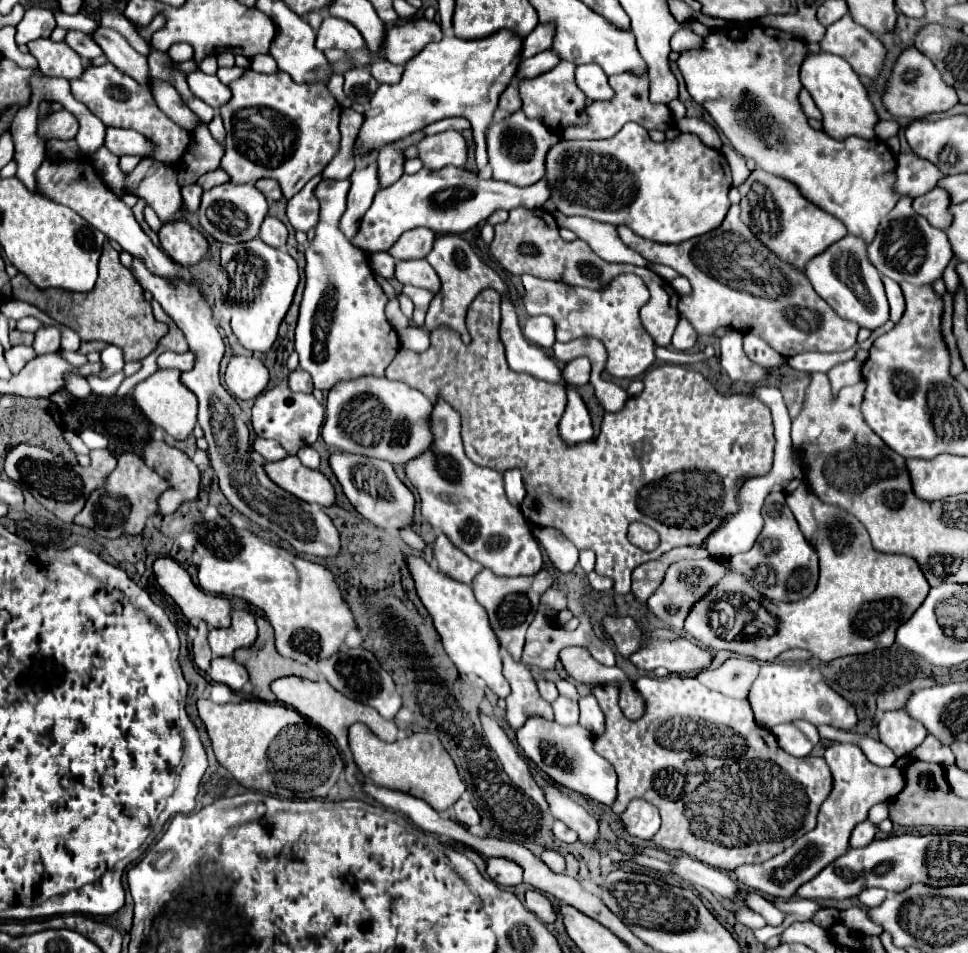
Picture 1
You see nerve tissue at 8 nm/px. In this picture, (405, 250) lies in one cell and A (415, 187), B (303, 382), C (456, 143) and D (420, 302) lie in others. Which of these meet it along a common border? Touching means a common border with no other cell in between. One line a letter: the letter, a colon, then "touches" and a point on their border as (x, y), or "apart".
A: touches (412, 228)
B: apart
C: apart
D: apart

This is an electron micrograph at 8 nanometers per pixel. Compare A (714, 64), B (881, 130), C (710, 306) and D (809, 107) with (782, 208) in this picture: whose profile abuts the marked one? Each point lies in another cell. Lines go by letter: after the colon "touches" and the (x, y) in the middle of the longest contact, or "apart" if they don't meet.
A: touches (805, 197)
B: apart
C: touches (764, 244)
D: apart

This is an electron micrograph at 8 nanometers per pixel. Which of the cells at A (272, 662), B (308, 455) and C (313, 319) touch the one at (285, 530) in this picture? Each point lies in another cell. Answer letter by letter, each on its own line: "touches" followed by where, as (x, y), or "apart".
A: apart
B: apart
C: apart

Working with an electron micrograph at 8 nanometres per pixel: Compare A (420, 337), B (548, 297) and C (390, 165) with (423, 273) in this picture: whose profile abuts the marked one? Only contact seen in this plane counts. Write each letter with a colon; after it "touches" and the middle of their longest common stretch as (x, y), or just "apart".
A: apart
B: apart
C: apart

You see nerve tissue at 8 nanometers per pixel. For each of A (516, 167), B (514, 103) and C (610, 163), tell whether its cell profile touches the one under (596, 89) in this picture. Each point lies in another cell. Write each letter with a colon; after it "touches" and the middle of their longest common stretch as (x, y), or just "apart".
A: apart
B: apart
C: apart

